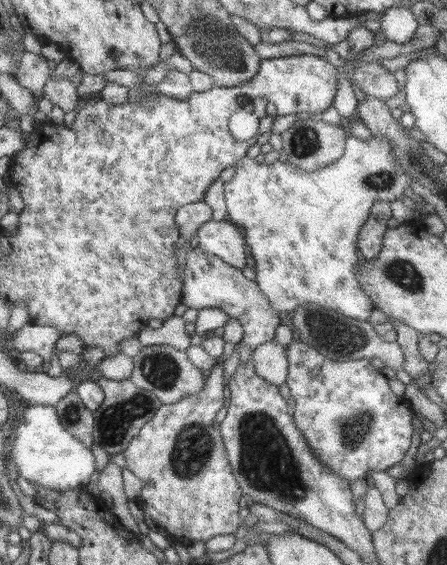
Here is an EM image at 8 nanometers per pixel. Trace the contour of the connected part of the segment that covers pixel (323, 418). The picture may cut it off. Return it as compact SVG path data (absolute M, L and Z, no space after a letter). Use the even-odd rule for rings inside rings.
M292 341L287 346L288 377L285 384L289 387L292 399L296 402L292 410L294 425L300 430L311 450L323 465L348 483L368 477L374 471L386 472L389 467L398 465L411 444L412 414L408 401L390 388L388 378L370 365L370 359L332 361L310 345Z

